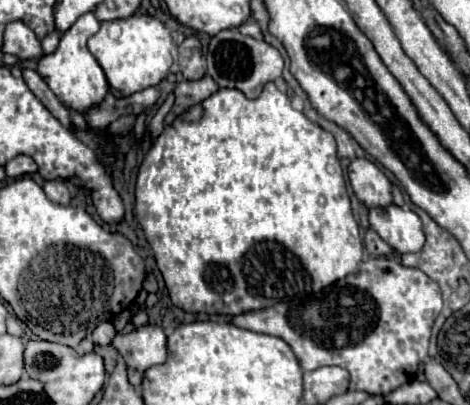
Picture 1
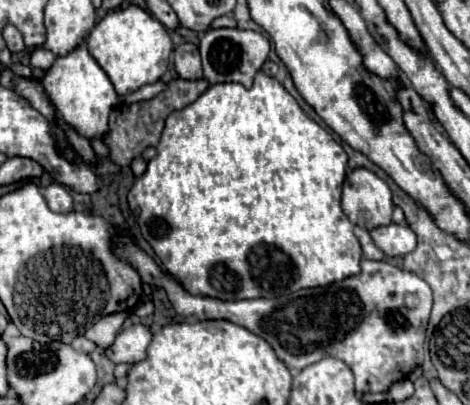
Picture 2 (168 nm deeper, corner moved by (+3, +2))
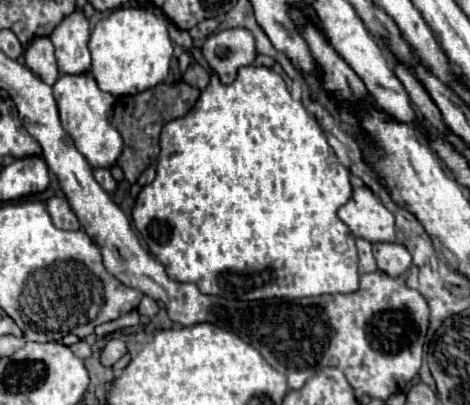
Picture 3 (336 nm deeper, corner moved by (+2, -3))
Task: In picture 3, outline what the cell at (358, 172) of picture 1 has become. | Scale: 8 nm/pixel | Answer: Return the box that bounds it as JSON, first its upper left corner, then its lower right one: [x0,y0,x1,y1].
[339,187,395,243]

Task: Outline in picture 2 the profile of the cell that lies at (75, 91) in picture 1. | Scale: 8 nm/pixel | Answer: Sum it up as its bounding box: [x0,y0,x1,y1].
[42,44,118,138]

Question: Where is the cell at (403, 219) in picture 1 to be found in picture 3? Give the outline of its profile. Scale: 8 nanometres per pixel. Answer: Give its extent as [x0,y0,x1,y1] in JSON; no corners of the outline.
[373,243,413,277]

